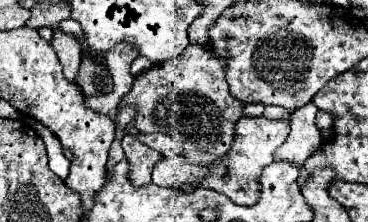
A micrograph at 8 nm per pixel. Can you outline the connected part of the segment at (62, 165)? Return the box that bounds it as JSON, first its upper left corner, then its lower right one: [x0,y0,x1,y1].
[45,144,69,182]

